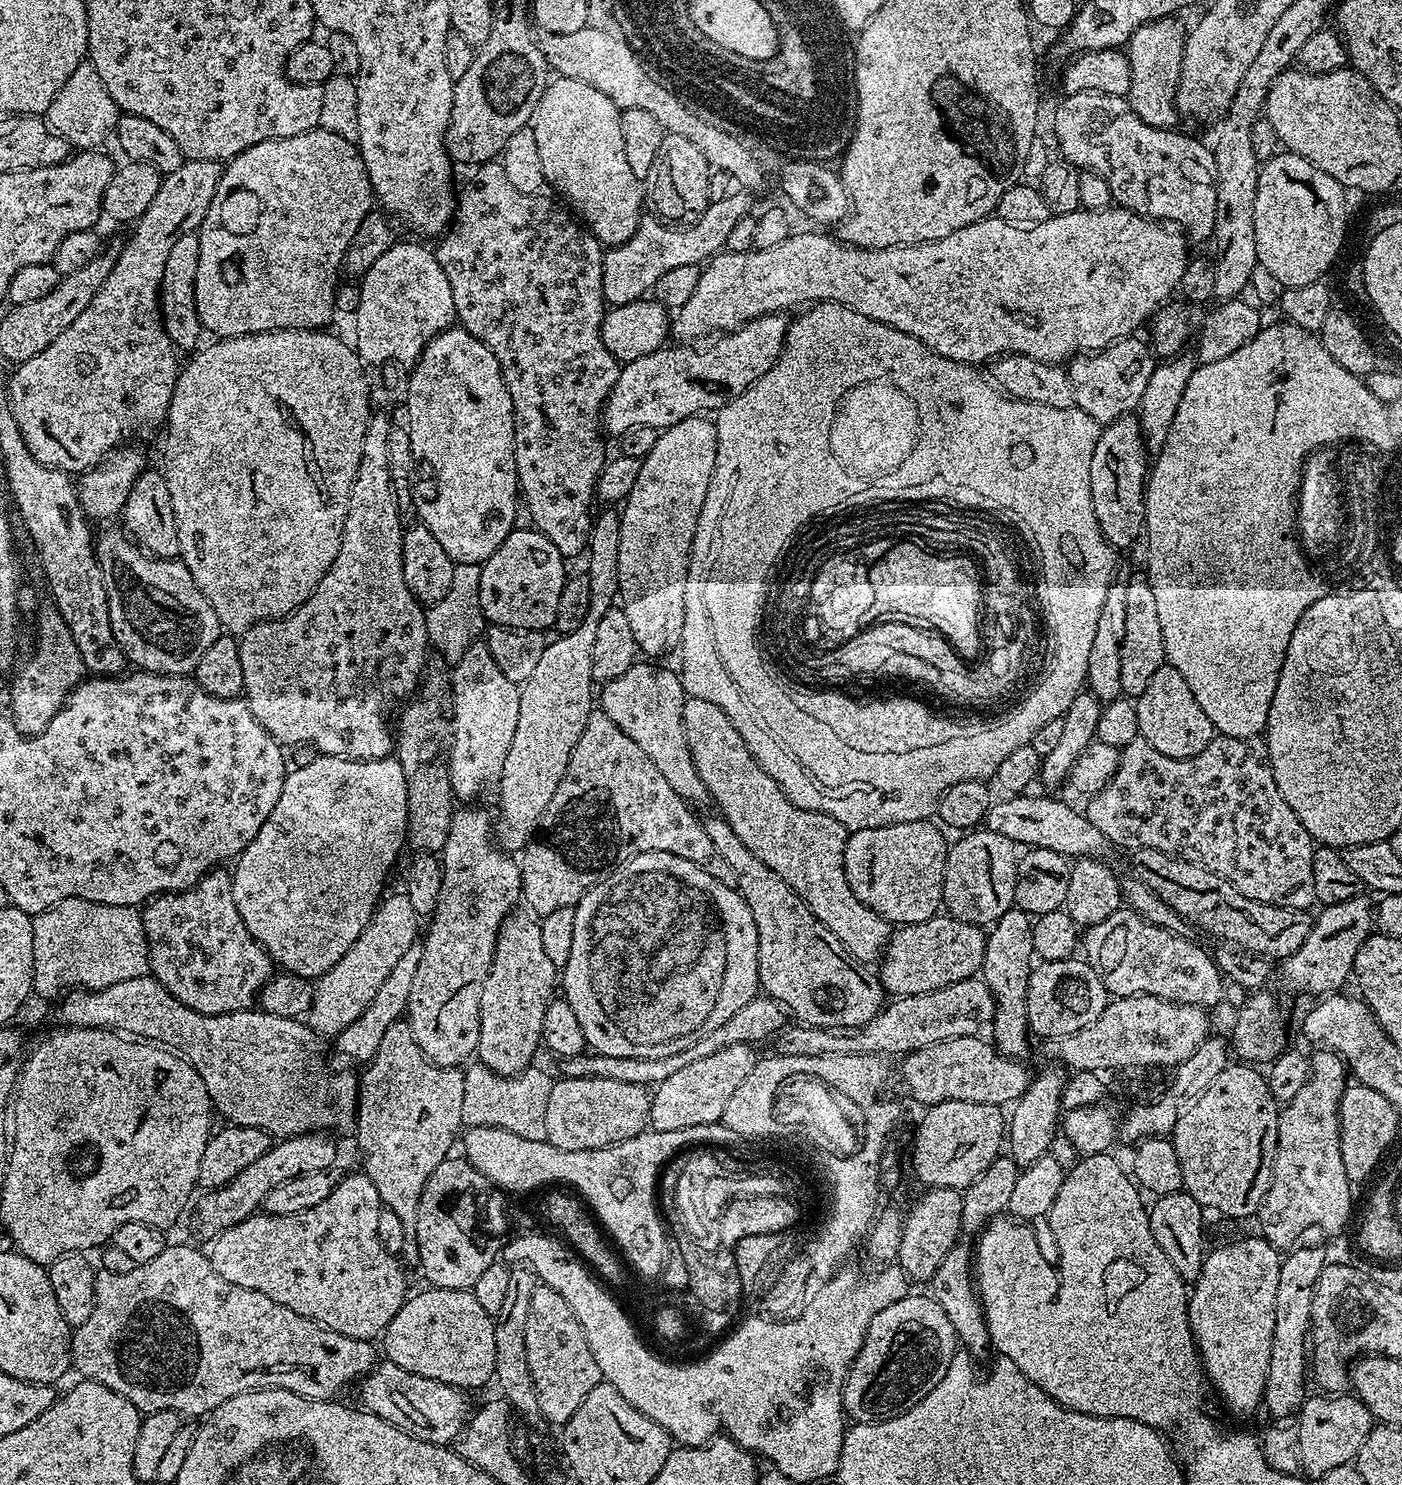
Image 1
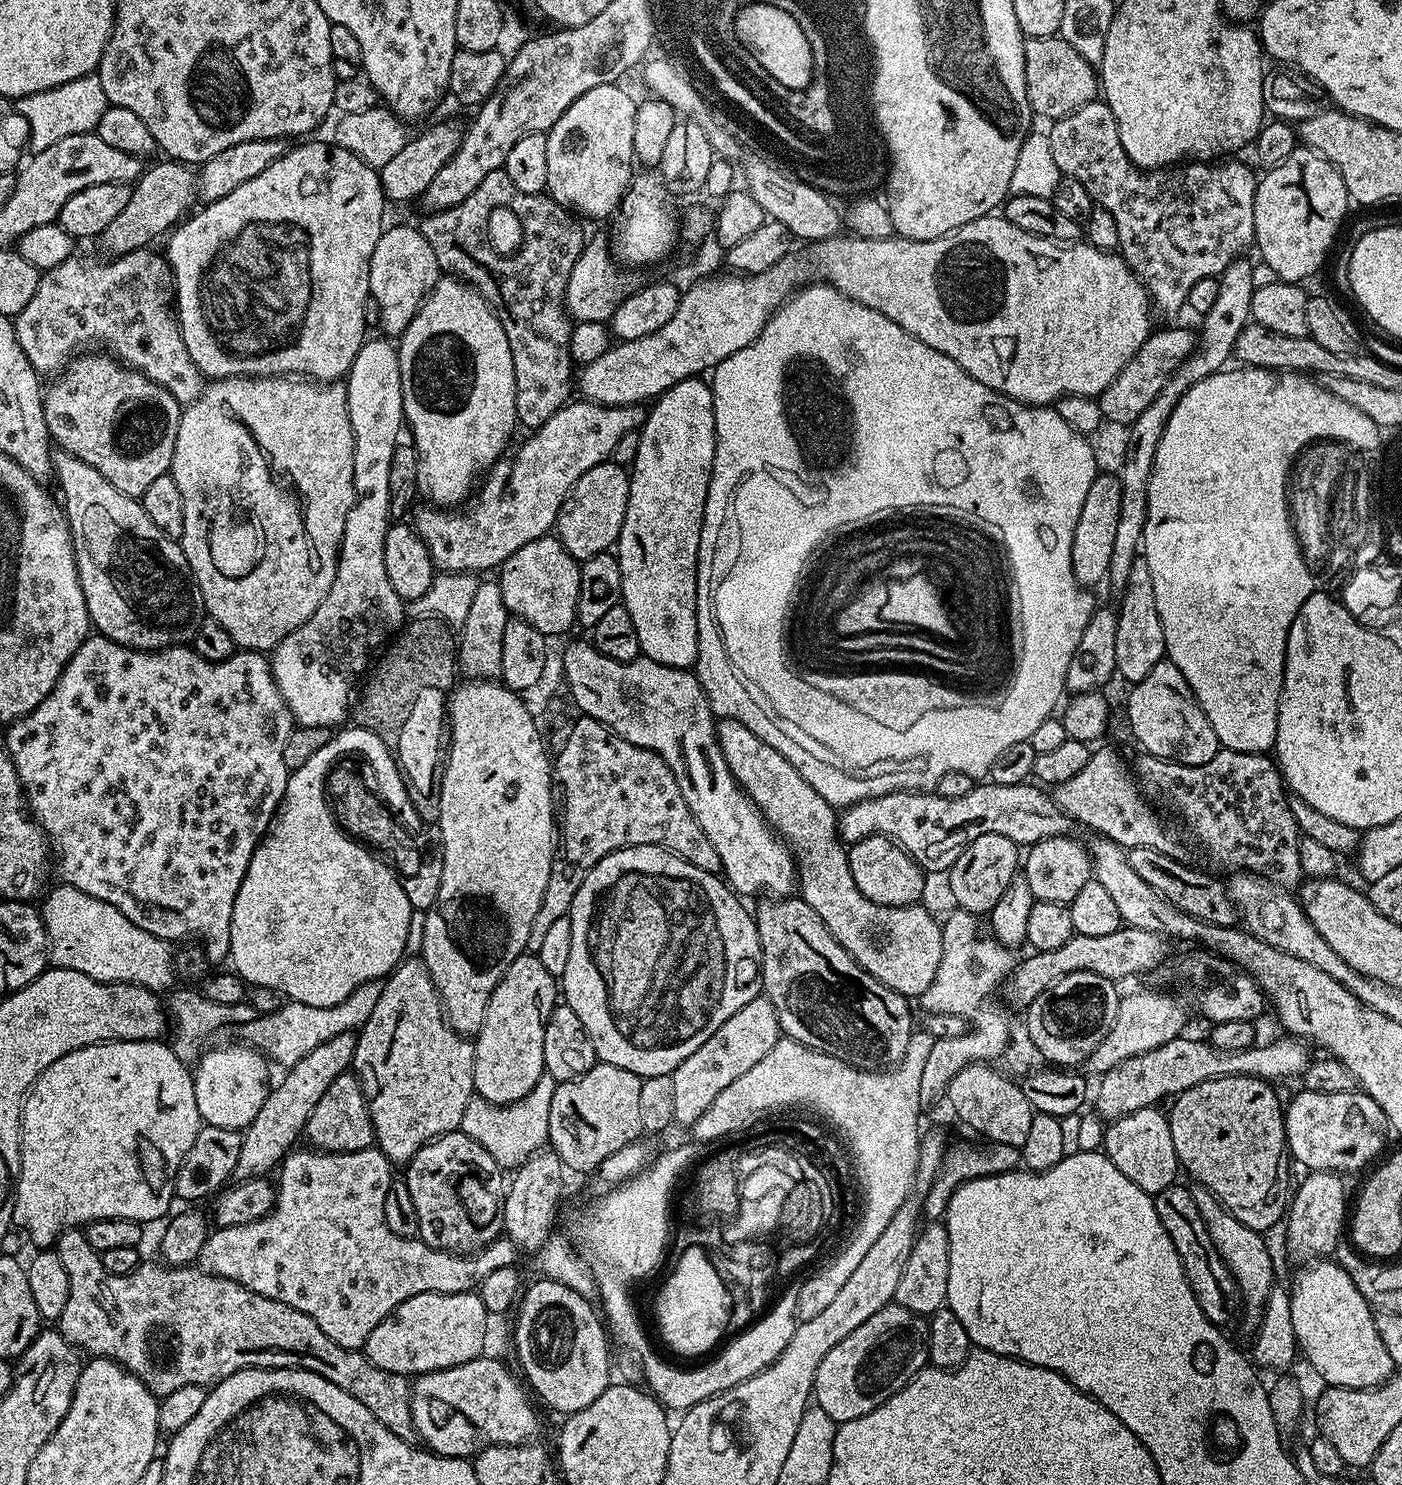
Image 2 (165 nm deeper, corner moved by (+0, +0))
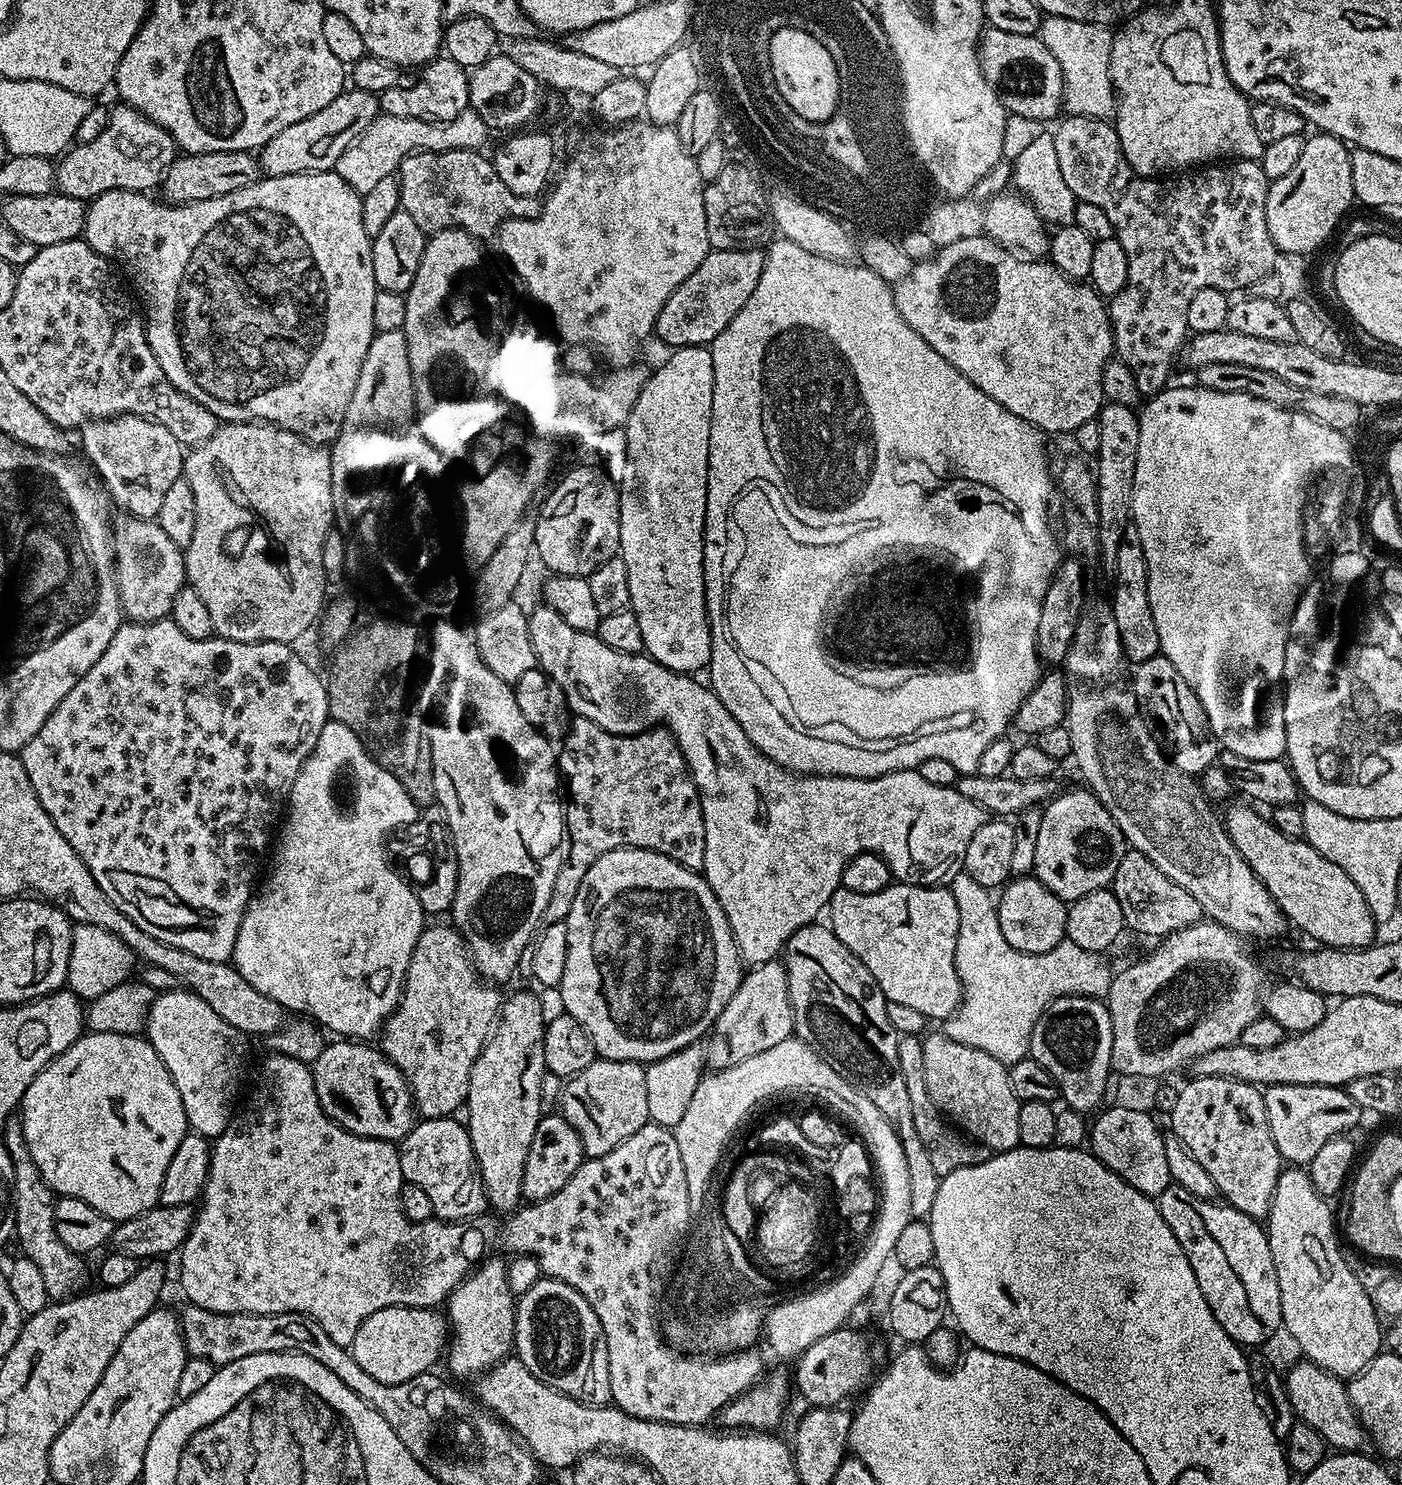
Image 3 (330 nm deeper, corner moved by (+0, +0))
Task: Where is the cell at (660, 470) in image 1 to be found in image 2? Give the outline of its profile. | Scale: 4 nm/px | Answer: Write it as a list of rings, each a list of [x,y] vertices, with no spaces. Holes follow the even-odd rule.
[[[704,378],[683,380],[674,386],[670,386],[660,396],[655,397],[654,403],[647,409],[644,423],[640,425],[640,441],[638,442],[638,454],[630,466],[630,498],[626,502],[626,518],[622,522],[620,536],[614,545],[614,555],[620,559],[622,570],[622,594],[620,595],[622,606],[630,614],[634,622],[634,631],[638,633],[640,651],[647,659],[654,662],[662,662],[662,666],[674,666],[675,668],[691,669],[699,658],[698,654],[698,614],[696,613],[696,567],[698,566],[698,554],[700,553],[700,531],[704,525],[704,511],[706,510],[706,498],[708,487],[712,477],[712,463],[714,462],[714,450],[716,449],[716,427],[714,426],[714,402],[709,381]]]

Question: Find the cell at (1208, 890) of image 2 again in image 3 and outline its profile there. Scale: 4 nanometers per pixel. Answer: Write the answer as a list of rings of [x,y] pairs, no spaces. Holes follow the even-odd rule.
[[[1135,850],[1125,851],[1122,862],[1118,862],[1110,890],[1118,898],[1118,906],[1122,906],[1125,925],[1144,936],[1163,938],[1191,924],[1201,923],[1204,916],[1202,906],[1198,906],[1198,898],[1194,898],[1190,890],[1182,890],[1182,886],[1166,878],[1166,874],[1146,858],[1146,854]]]

